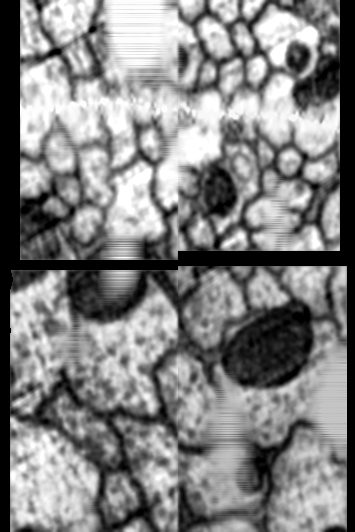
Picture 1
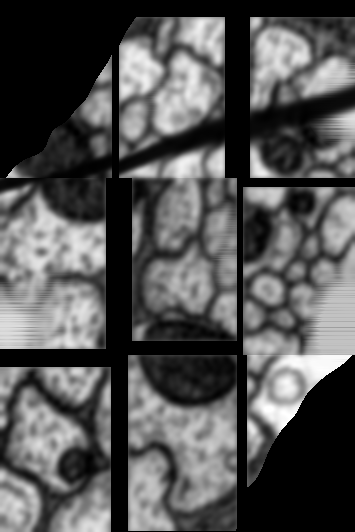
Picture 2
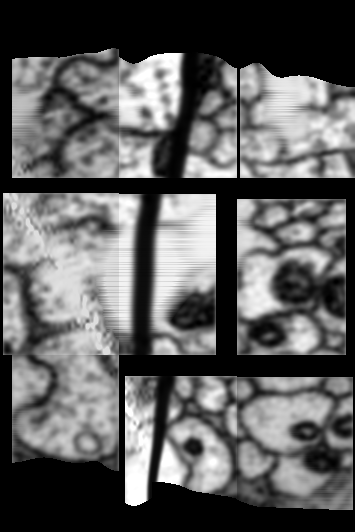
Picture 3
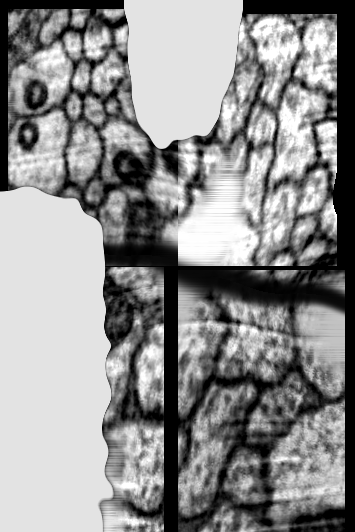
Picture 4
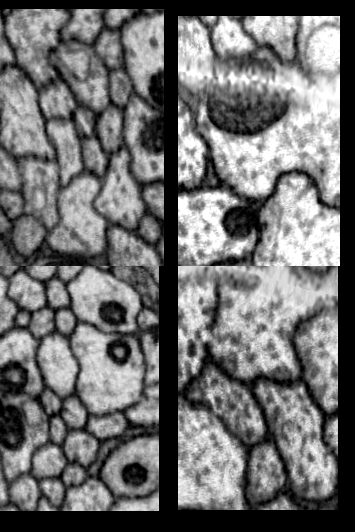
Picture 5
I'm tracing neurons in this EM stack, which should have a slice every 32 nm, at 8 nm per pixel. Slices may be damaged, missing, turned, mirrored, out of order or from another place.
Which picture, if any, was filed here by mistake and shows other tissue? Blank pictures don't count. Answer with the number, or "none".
none

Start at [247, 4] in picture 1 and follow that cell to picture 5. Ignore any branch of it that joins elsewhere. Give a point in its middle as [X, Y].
[70, 266]

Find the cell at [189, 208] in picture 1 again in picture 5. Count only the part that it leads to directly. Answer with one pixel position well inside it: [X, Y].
[150, 229]

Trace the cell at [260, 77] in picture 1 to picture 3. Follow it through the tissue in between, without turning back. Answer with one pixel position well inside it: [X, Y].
[338, 386]

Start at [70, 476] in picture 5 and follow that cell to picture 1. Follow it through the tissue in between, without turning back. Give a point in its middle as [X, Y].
[290, 222]

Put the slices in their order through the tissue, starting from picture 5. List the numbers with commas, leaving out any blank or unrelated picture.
5, 4, 3, 2, 1

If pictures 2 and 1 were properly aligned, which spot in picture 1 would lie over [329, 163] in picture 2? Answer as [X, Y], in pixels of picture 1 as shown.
[194, 83]

